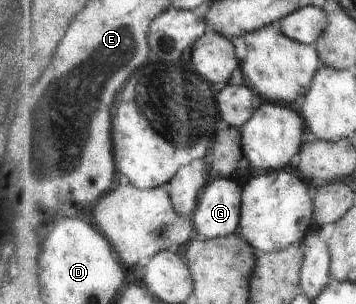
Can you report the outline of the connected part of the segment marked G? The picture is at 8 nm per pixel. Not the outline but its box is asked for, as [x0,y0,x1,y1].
[195,178,243,236]

